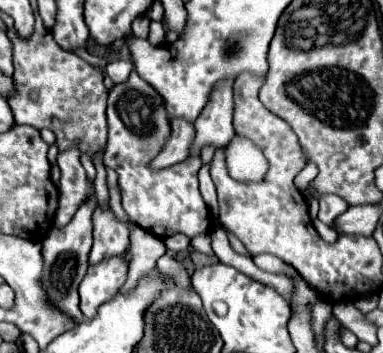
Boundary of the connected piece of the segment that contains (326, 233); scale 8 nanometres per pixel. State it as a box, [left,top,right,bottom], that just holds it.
[313,220,339,242]

